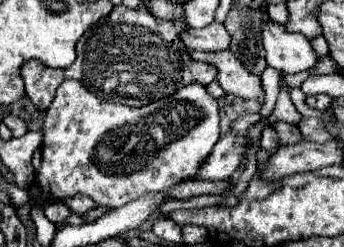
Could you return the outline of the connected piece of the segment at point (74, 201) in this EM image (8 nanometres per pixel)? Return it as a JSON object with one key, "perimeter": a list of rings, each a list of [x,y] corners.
{"perimeter":[[[71,195],[71,197],[65,197],[65,201],[63,201],[71,211],[75,211],[75,213],[87,213],[89,209],[95,209],[97,207],[97,203],[93,203],[89,197],[85,197],[85,195]]]}

